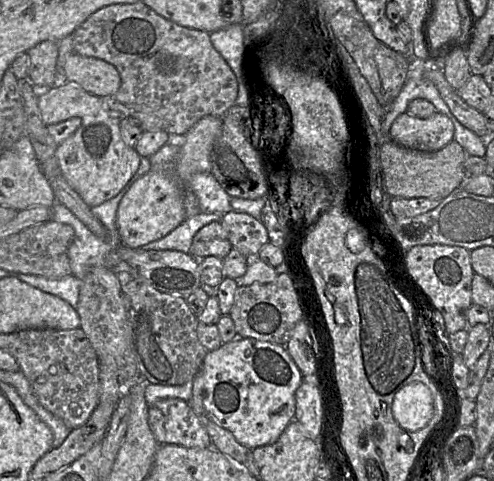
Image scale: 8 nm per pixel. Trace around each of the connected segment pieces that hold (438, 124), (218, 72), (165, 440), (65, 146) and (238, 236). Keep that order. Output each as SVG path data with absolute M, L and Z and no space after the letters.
M405 112L392 123L388 139L408 149L435 152L454 140L454 126L440 112L428 118L417 118Z
M142 1L100 8L78 26L71 36L74 53L101 59L119 72L121 86L111 98L136 111L161 118L165 121L165 131L168 134L185 135L201 118L208 115L223 117L235 105L238 94L236 76L213 47L210 34L167 20Z
M167 398L150 404L148 423L159 444L188 448L213 447L208 432L189 402L182 399Z
M60 80L38 96L42 122L48 126L80 118L81 126L56 148L62 175L90 208L114 198L137 172L141 156L121 138L120 122L109 114L108 99L96 97L80 86Z
M230 211L223 215L221 223L227 231L232 248L248 259L256 258L260 249L269 242L264 224L249 214Z

